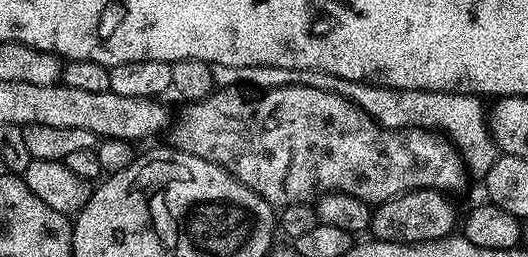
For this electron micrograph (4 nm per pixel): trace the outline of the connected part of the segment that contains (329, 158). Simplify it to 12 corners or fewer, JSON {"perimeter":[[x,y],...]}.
{"perimeter":[[315,87],[218,88],[174,146],[274,207],[461,189],[453,143]]}

